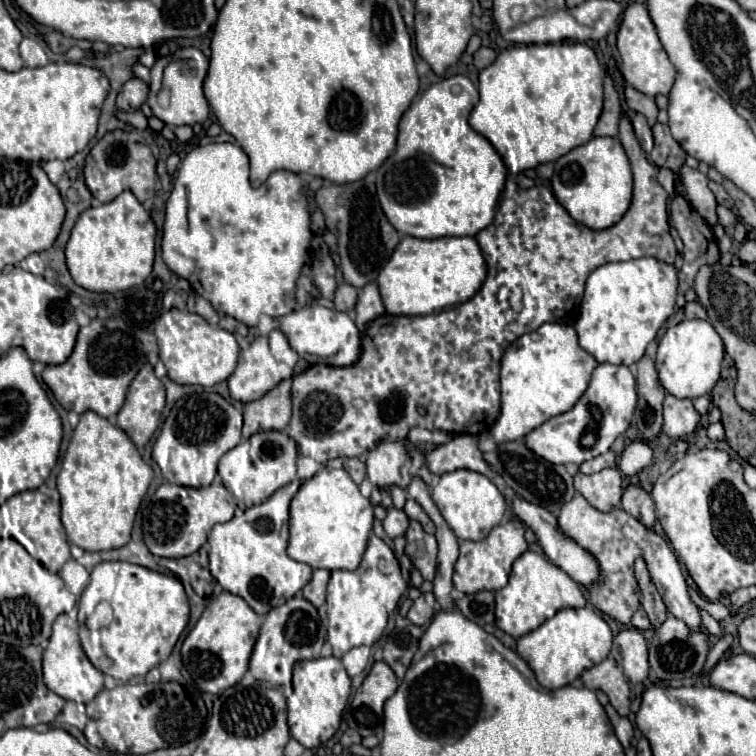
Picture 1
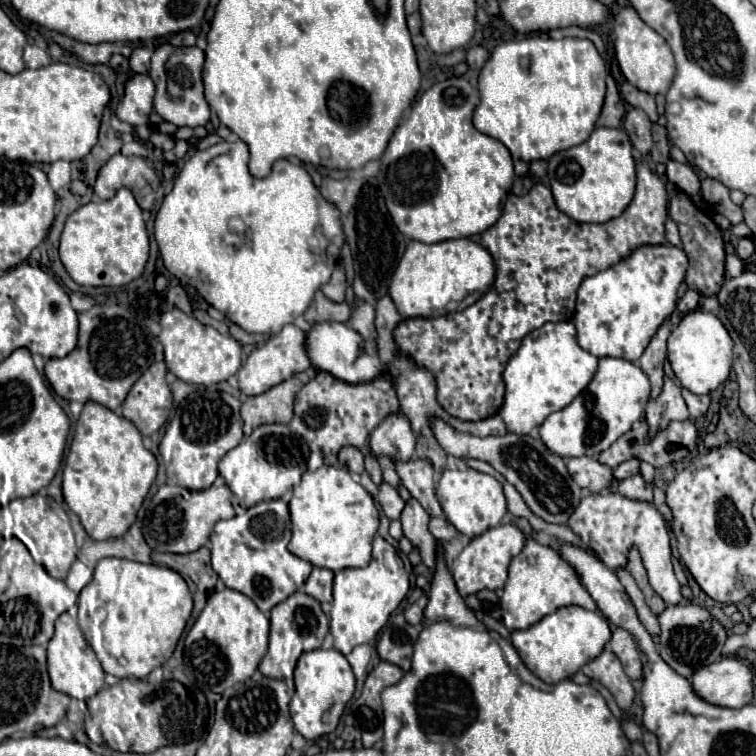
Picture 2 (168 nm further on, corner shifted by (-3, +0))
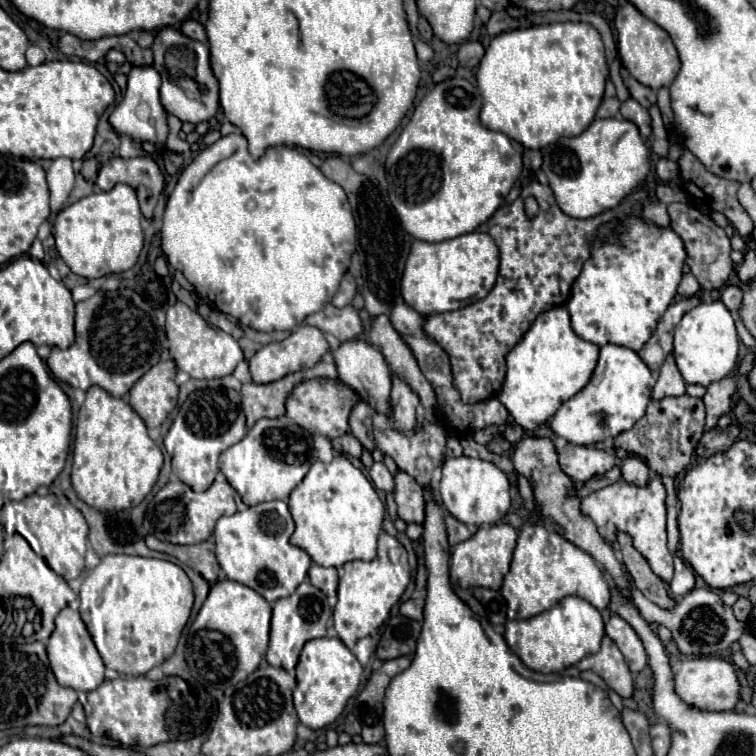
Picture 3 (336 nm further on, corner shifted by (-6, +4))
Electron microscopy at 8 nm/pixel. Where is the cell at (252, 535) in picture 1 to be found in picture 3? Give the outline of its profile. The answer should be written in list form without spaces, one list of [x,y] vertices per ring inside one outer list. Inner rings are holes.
[[[282,500],[262,502],[246,508],[244,512],[222,516],[214,530],[216,558],[220,562],[220,568],[230,580],[256,590],[268,602],[290,596],[306,580],[312,562],[304,550],[290,544],[292,532],[294,522],[288,504]]]

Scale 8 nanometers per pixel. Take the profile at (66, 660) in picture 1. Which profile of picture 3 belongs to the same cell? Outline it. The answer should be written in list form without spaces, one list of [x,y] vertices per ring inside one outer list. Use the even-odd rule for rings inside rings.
[[[66,606],[56,616],[56,630],[52,632],[52,636],[48,640],[48,658],[50,658],[50,668],[60,686],[90,692],[104,682],[104,662],[102,662],[80,614],[76,610],[72,610],[70,606]]]

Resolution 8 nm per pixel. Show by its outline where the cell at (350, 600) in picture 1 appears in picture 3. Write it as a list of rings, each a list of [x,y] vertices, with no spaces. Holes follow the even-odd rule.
[[[382,532],[380,544],[378,544],[378,556],[374,560],[370,560],[370,562],[352,560],[337,569],[338,601],[334,608],[334,628],[338,632],[338,638],[348,648],[354,648],[356,640],[370,636],[384,624],[384,620],[390,614],[390,608],[400,600],[400,596],[404,594],[404,590],[410,582],[410,568],[408,568],[404,554],[402,554],[402,560],[398,560],[398,562],[392,562],[388,556],[388,550],[396,548],[396,546],[400,546],[400,542],[396,542],[396,538],[392,538],[390,534]]]

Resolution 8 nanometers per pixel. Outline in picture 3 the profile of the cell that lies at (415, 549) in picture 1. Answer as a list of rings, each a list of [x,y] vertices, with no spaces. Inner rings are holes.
[[[404,470],[394,474],[394,500],[404,522],[424,522],[424,488]]]

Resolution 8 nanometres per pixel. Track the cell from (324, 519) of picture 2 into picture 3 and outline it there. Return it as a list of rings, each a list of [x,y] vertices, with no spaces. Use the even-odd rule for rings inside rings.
[[[336,454],[332,462],[316,462],[304,480],[290,494],[290,514],[296,530],[290,542],[320,564],[340,568],[350,560],[374,560],[376,542],[382,530],[384,504],[372,482],[344,454]]]

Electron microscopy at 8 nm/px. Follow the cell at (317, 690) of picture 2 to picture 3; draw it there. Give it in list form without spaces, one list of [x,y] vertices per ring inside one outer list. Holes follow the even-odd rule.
[[[316,638],[304,644],[295,673],[297,685],[293,691],[293,704],[297,716],[304,726],[320,730],[342,714],[348,698],[358,690],[362,664],[340,638]]]

